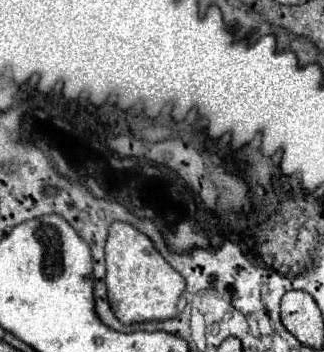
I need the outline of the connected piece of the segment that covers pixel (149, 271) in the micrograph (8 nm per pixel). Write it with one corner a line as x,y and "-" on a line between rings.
116,221
108,229
106,241
106,289
112,311
122,323
140,323
150,319
172,319
178,315
178,299
186,289
184,277
156,251
152,239
132,227

